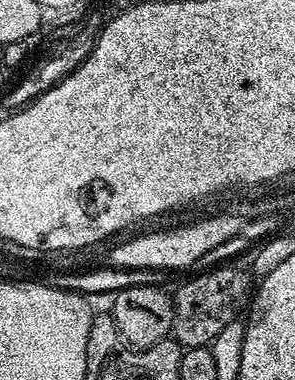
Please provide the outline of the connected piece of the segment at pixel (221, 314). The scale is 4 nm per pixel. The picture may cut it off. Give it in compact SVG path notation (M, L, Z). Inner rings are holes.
M219 266L199 271L187 284L173 293L174 327L172 336L183 349L205 348L228 326L247 311L252 300L252 276L249 271L234 266Z

